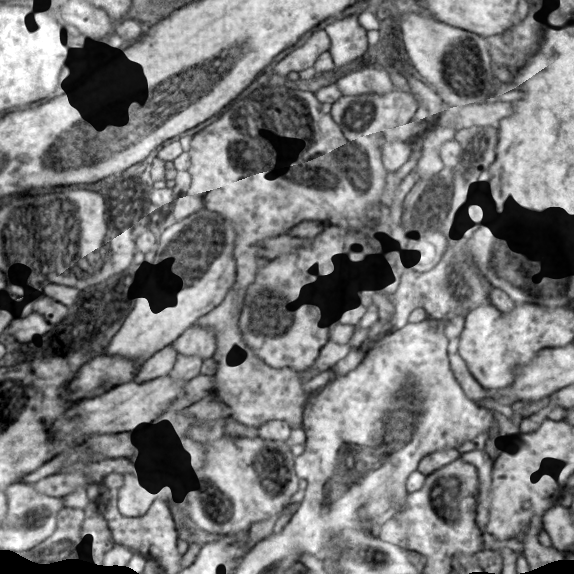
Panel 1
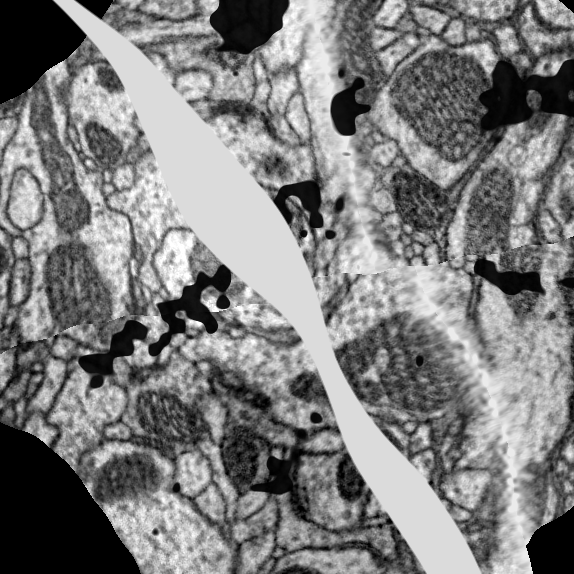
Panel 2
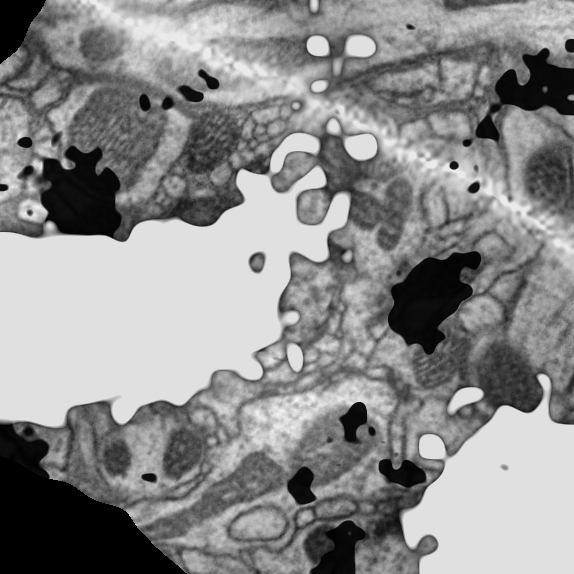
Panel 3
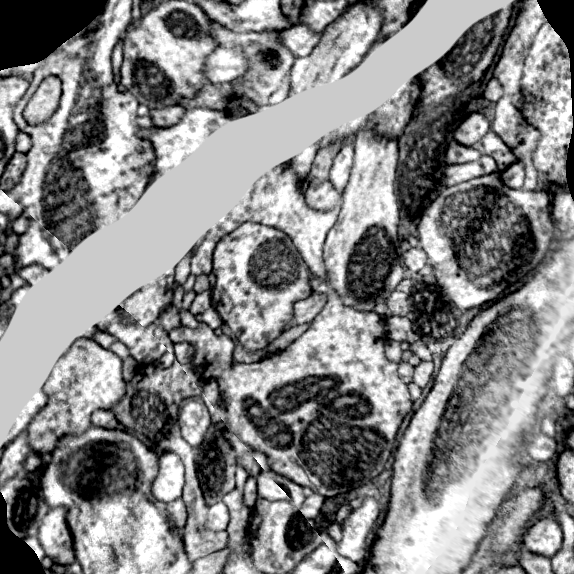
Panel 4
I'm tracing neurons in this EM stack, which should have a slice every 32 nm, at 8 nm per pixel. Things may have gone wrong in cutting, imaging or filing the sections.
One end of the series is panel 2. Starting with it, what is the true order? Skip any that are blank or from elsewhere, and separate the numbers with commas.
2, 3, 4, 1

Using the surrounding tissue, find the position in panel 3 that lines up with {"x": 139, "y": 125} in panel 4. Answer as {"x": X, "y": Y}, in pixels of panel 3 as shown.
{"x": 226, "y": 434}

